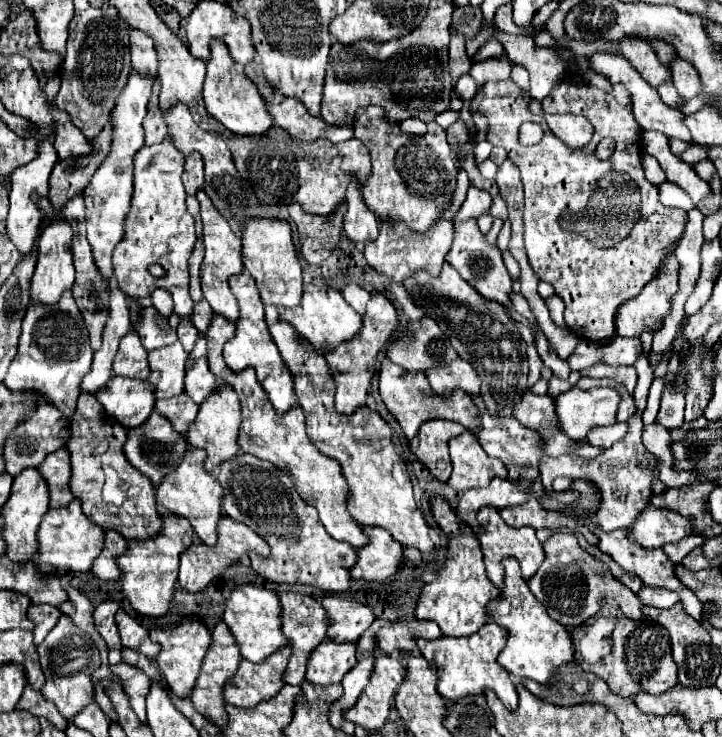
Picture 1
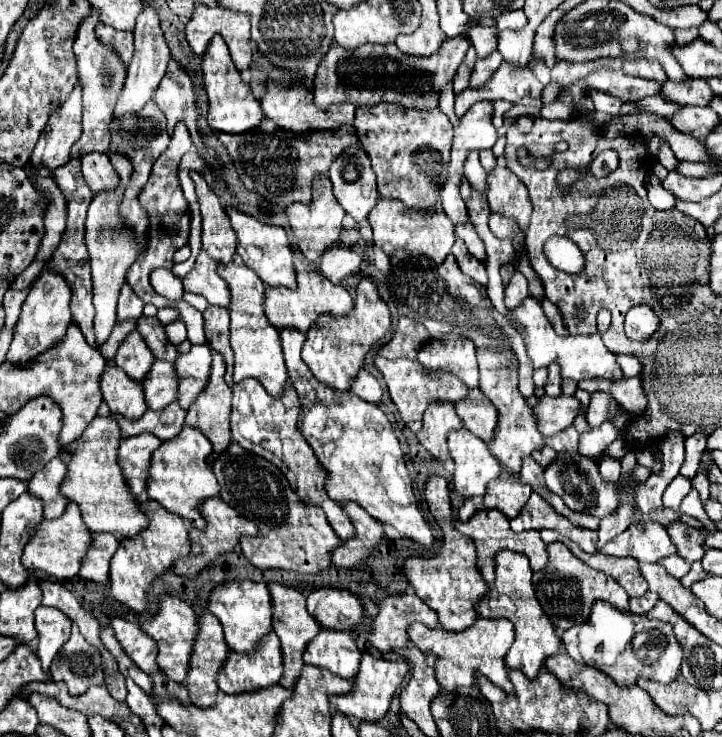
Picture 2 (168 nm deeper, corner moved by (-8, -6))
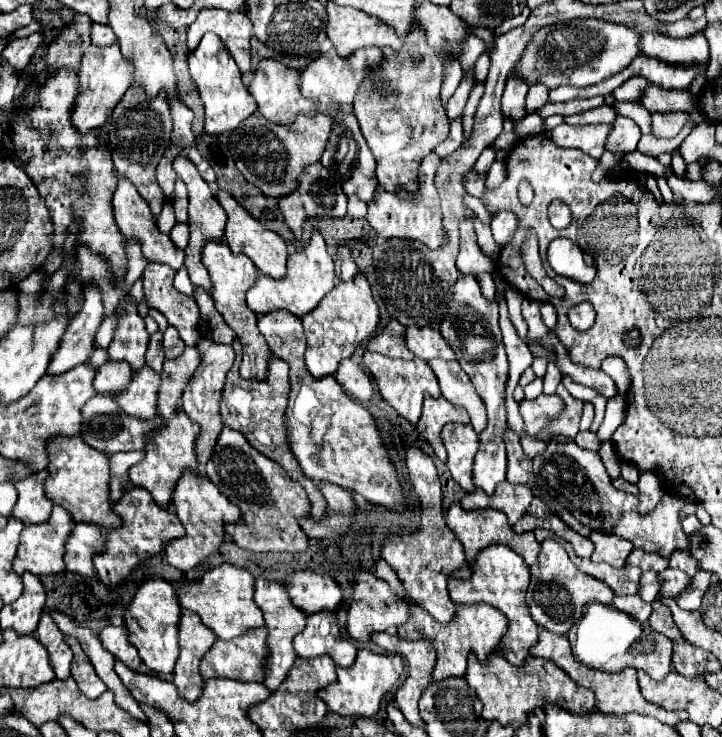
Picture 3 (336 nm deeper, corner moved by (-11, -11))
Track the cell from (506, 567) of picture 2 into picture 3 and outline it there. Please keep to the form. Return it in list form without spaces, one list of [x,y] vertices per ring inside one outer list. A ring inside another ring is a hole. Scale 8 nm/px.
[[[491,545],[483,549],[481,555],[477,555],[471,567],[473,567],[473,579],[469,581],[453,579],[451,581],[451,587],[449,587],[451,601],[457,605],[487,603],[499,609],[501,613],[505,613],[505,617],[509,619],[509,631],[507,631],[507,637],[503,637],[501,641],[501,655],[513,667],[521,667],[529,657],[529,649],[539,641],[539,625],[533,621],[529,613],[529,605],[525,601],[529,575],[531,575],[529,565],[525,565],[523,559],[507,545]]]

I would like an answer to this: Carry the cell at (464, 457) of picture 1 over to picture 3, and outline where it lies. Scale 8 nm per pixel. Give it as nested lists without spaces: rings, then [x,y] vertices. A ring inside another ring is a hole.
[[[447,425],[441,431],[443,445],[447,449],[447,467],[453,479],[467,491],[473,493],[477,487],[473,483],[473,459],[479,449],[479,435],[471,425]]]

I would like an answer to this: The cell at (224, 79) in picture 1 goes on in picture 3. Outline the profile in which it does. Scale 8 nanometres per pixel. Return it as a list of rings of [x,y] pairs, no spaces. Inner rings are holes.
[[[215,33],[203,35],[199,47],[189,53],[189,71],[199,89],[201,101],[205,105],[205,131],[207,133],[231,133],[257,111],[257,103],[249,89],[241,81],[241,73],[231,59],[231,53]]]

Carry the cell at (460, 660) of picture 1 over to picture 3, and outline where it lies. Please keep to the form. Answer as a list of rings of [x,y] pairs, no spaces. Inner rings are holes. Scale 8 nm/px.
[[[415,605],[415,615],[411,615],[411,619],[399,627],[399,635],[403,639],[411,641],[411,633],[415,631],[417,637],[429,639],[437,651],[437,663],[433,669],[433,681],[443,681],[449,677],[465,677],[465,669],[467,669],[467,657],[473,653],[479,663],[487,663],[489,655],[493,655],[493,651],[499,651],[501,639],[507,633],[509,625],[507,625],[507,617],[491,607],[491,605],[475,605],[475,607],[457,607],[459,615],[455,617],[455,623],[437,623],[425,609]]]

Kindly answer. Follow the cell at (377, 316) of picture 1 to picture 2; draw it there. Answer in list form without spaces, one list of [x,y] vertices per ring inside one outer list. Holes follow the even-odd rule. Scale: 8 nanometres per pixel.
[[[362,278],[356,286],[352,314],[346,314],[344,318],[332,318],[332,314],[324,314],[324,318],[318,318],[316,324],[318,326],[312,326],[312,330],[306,334],[302,360],[320,382],[344,392],[350,390],[350,382],[362,368],[370,346],[382,340],[390,330],[390,312],[384,300],[378,296],[376,284],[370,278]]]

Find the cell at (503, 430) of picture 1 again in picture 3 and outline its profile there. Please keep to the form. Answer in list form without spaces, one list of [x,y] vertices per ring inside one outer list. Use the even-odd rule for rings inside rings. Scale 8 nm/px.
[[[433,359],[429,365],[439,379],[443,397],[449,403],[453,403],[455,407],[465,409],[471,417],[471,425],[473,425],[475,433],[483,433],[487,427],[487,409],[485,409],[485,403],[481,401],[481,397],[477,395],[477,391],[471,387],[467,373],[459,367],[457,361],[447,363],[441,359]]]

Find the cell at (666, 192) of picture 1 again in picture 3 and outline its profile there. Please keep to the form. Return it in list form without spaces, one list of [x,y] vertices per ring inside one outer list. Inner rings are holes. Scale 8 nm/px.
[[[645,175],[643,185],[645,185],[645,187],[647,187],[647,191],[655,197],[655,201],[657,201],[657,203],[663,203],[663,197],[661,197],[661,193],[659,193],[659,187],[657,187],[657,177],[655,177],[655,175]]]

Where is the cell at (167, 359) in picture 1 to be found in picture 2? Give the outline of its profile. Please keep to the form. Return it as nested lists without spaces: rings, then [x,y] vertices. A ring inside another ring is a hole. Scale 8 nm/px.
[[[154,360],[148,378],[144,378],[144,400],[148,402],[148,408],[162,410],[170,402],[176,400],[176,372],[174,364]]]

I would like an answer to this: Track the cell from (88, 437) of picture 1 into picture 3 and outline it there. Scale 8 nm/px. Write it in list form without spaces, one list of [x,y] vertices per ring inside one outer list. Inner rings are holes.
[[[81,437],[77,439],[51,439],[49,443],[49,477],[45,493],[55,503],[65,507],[77,523],[89,523],[103,529],[119,529],[123,521],[113,511],[109,499],[109,457],[103,451],[89,447]]]

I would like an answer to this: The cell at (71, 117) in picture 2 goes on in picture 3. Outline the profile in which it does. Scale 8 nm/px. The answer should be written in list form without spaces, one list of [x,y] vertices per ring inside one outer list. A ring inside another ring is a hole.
[[[119,45],[87,47],[79,69],[79,91],[71,109],[71,123],[79,133],[87,133],[91,127],[99,127],[109,121],[111,111],[121,101],[123,93],[131,85],[131,63],[127,63],[119,51]]]

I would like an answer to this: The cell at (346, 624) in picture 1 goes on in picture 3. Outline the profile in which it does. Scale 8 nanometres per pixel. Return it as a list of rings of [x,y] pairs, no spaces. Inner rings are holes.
[[[303,571],[289,575],[285,585],[293,603],[309,615],[319,611],[335,613],[343,603],[343,593],[331,577]]]

